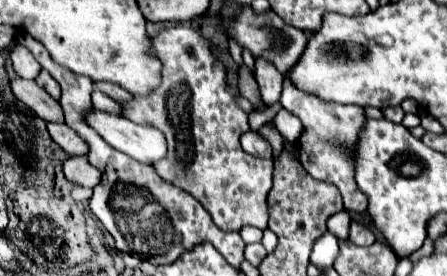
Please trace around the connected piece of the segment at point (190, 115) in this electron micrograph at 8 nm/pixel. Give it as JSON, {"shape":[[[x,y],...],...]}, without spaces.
{"shape":[[[174,26],[162,30],[158,36],[150,38],[154,56],[162,62],[160,86],[148,96],[134,96],[130,102],[120,104],[122,116],[136,122],[148,124],[166,136],[168,154],[160,162],[154,162],[152,168],[174,186],[180,186],[184,192],[192,194],[214,218],[214,224],[226,232],[238,232],[244,226],[256,226],[264,230],[268,226],[268,204],[266,196],[272,188],[272,160],[260,160],[246,154],[240,146],[240,136],[250,130],[248,114],[236,104],[240,92],[232,88],[226,80],[226,66],[212,54],[210,42],[190,26]]]}

